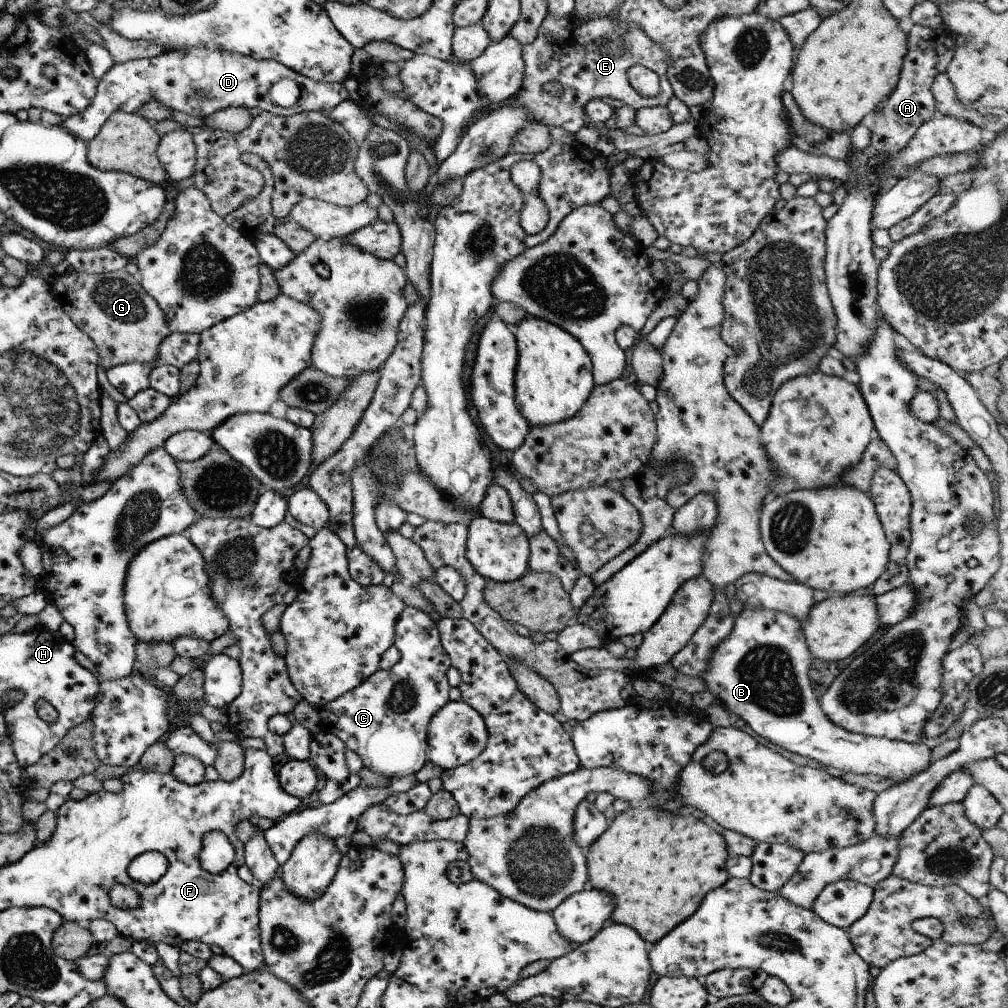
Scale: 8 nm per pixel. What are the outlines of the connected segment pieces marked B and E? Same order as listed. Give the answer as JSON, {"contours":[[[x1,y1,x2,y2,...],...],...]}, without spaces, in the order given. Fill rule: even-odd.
{"contours":[[[745,608,735,615,732,632,714,648,708,668,702,674,706,689,730,713,740,716,758,736,794,754,812,758,845,773,874,774,892,780,906,780,926,770,932,763,931,744,878,738,844,730,824,714,808,676,813,656,808,650,801,623,786,612,768,608]],[[618,8,607,16,595,16,588,20,578,20,574,12,566,18,548,15,538,29,536,40,522,46,522,60,525,64,522,86,505,105,524,108,530,112,531,121,549,128,560,126,574,135,588,122,585,106,591,99,606,99,638,110,667,107,670,98,674,98,672,84,666,76,670,62,666,50,662,50,638,24,622,24],[636,64,658,74,661,89,656,98,640,96,632,88,626,72],[551,80,564,86,562,96,554,96,544,90,544,84]]]}

